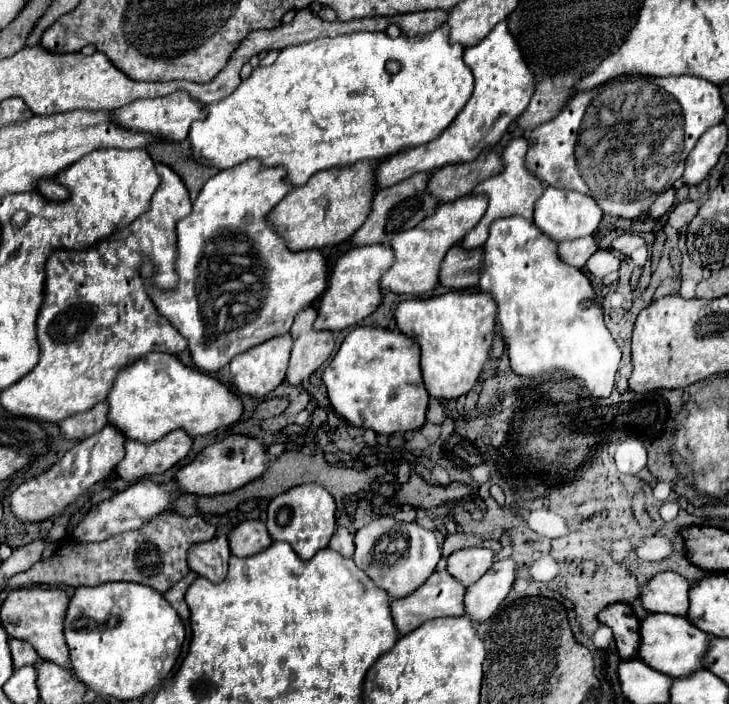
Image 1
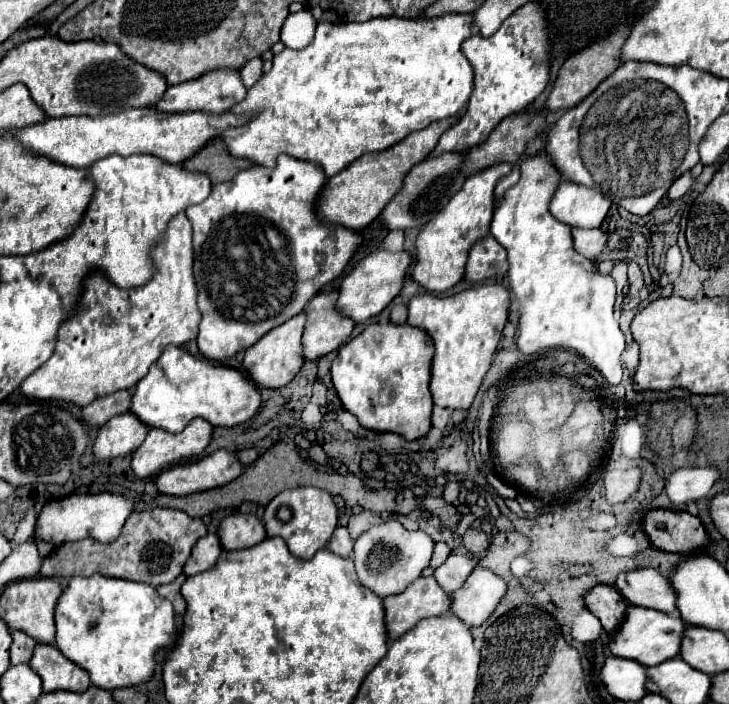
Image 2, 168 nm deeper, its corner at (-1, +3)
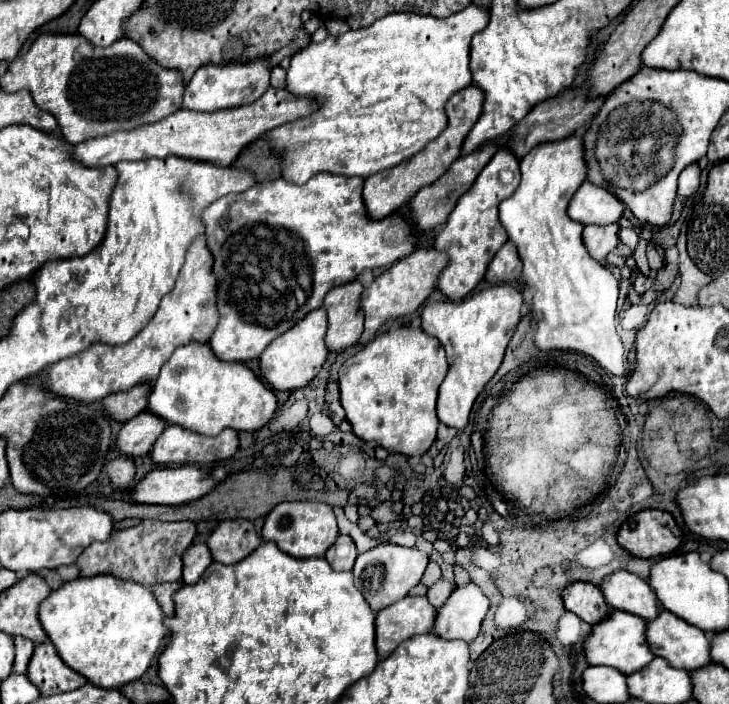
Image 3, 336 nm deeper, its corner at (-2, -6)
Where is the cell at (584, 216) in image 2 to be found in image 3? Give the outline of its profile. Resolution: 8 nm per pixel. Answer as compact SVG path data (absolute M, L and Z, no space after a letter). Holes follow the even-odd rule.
M585 180L569 204L569 216L581 224L611 224L623 216L625 204L609 190Z

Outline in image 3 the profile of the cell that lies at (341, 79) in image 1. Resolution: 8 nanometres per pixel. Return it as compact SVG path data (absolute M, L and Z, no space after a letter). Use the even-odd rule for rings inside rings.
M469 4L465 10L451 14L449 18L393 12L367 28L349 30L341 36L329 36L323 42L309 42L309 46L291 58L287 88L291 94L321 100L321 106L317 112L265 134L275 154L281 156L283 178L295 184L305 184L319 172L367 178L369 174L397 166L423 150L425 144L437 138L447 126L445 102L455 92L471 84L471 38L483 30L487 22L489 10L475 4Z

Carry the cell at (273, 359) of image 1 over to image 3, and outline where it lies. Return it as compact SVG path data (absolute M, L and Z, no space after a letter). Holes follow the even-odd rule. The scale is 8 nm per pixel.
M317 308L311 310L299 324L295 324L287 334L281 334L267 346L267 350L261 354L261 374L267 380L267 384L273 390L297 390L301 386L307 386L321 370L321 366L327 360L329 348L325 344L325 332L327 332L327 310Z

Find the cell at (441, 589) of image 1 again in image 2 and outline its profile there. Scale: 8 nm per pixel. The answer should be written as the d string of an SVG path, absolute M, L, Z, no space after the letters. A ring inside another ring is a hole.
M418 577L404 593L384 599L388 637L398 639L420 619L448 615L450 607L452 595L434 577Z

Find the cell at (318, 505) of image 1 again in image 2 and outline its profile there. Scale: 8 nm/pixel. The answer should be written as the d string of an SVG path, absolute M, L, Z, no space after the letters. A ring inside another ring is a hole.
M294 487L278 493L264 511L264 527L270 537L278 535L286 541L292 555L312 559L316 551L324 549L338 525L338 509L332 495L318 487Z

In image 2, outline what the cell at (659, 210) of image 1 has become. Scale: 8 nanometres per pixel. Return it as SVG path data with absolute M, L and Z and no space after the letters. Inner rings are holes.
M684 173L682 177L678 177L676 181L674 181L674 185L668 189L668 193L666 193L666 197L670 199L670 201L676 201L676 199L680 199L688 189L690 189L690 185L692 185L692 175L690 173Z

